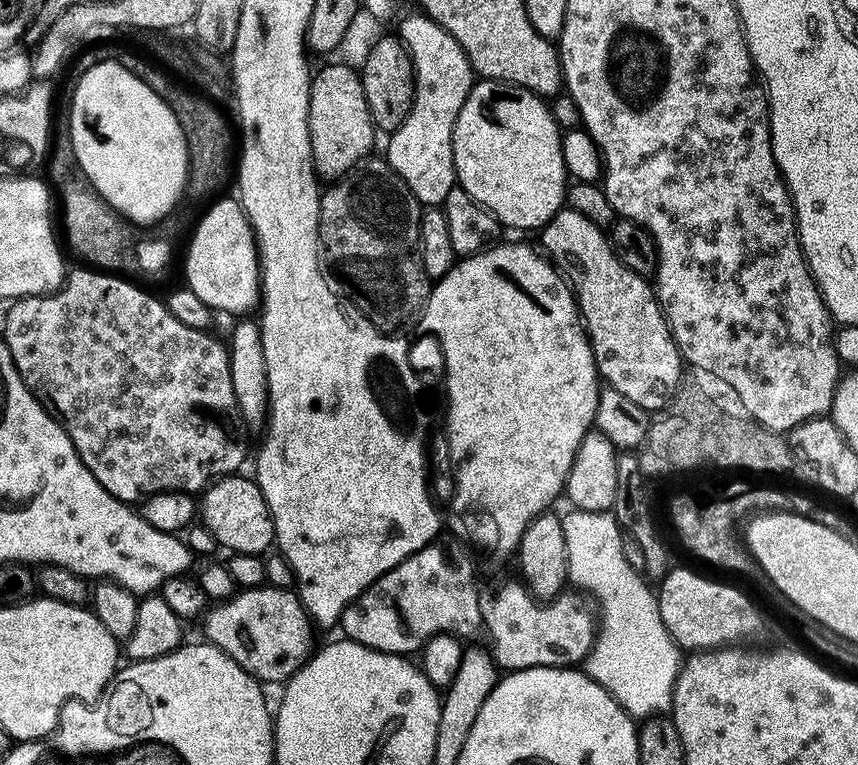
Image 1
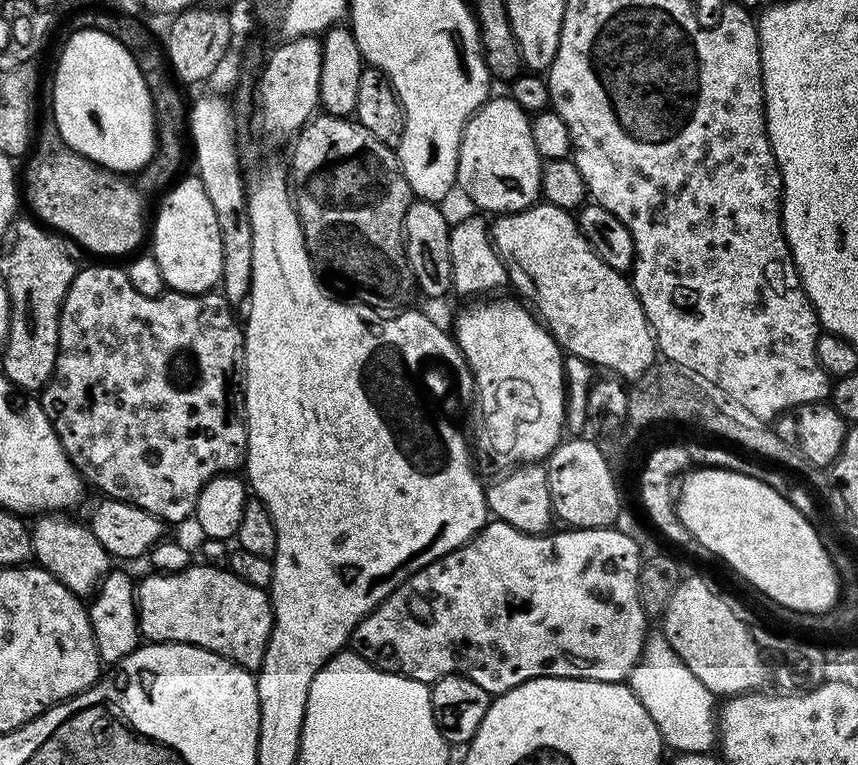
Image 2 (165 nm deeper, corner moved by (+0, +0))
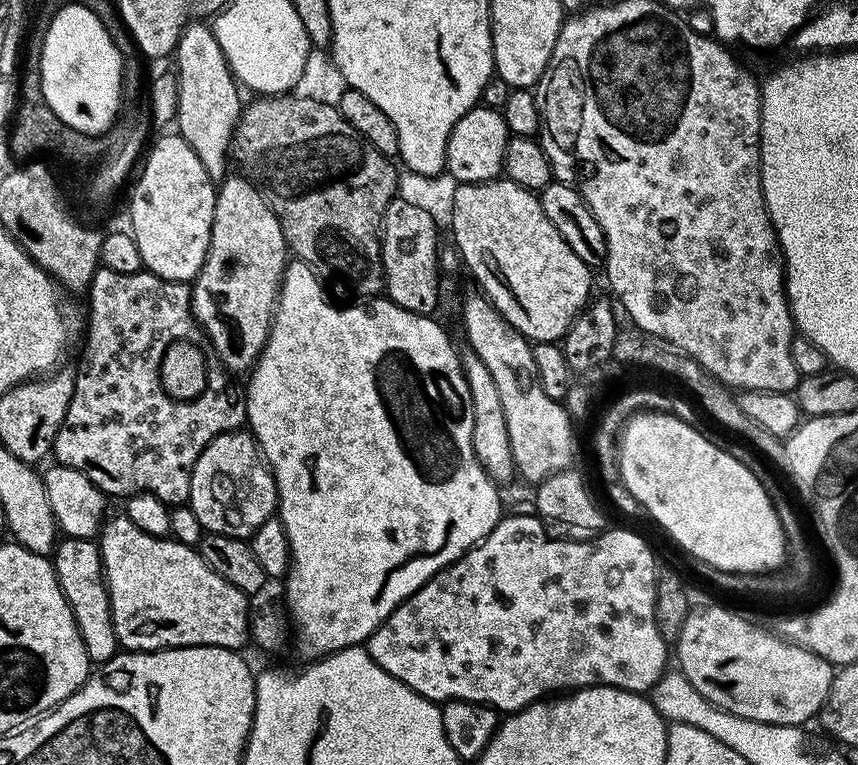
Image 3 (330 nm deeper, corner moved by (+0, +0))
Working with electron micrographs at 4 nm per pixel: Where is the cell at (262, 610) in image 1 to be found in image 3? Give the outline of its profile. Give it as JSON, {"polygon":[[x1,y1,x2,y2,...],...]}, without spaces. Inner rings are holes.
{"polygon":[[117,514,116,517,105,519,99,533,98,543,100,546,100,565,104,567,104,584,108,587,108,601,112,607,112,621,114,622,114,630,116,631,116,639,121,649,130,652,160,652,163,648,197,648,198,646,214,646,215,648,229,648,231,650,243,649,243,644,249,643,250,640,250,611,248,612,249,597,239,592,234,586,230,586,230,582,226,582,226,578,218,578,218,574,214,574,214,570,210,570,210,566,206,566,206,562,200,557,196,548,191,548,185,544,179,544,177,540,165,538,162,536,151,536,142,530,138,530,138,526,134,526,134,522,130,522,130,518,123,514]]}

